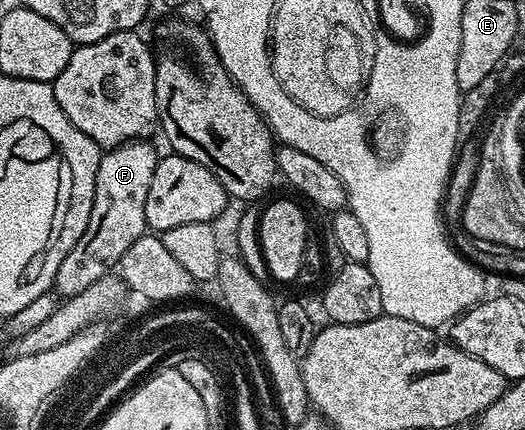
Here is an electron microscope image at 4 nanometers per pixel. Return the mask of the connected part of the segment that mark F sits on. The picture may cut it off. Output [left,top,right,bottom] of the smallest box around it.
[52,140,159,299]

